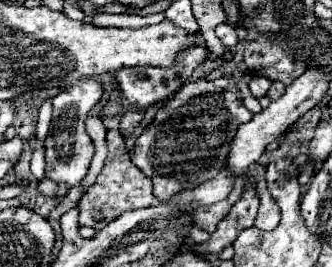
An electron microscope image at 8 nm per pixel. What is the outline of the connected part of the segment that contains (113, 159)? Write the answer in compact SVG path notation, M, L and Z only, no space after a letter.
M116 129L106 131L106 143L108 143L108 157L104 163L104 169L100 171L96 183L88 189L88 193L80 199L80 225L88 225L92 229L100 229L106 223L110 223L112 219L116 219L120 213L128 211L128 209L140 209L140 207L148 207L152 203L156 203L156 197L152 193L152 179L140 171L130 155L126 153L126 145L122 135Z

